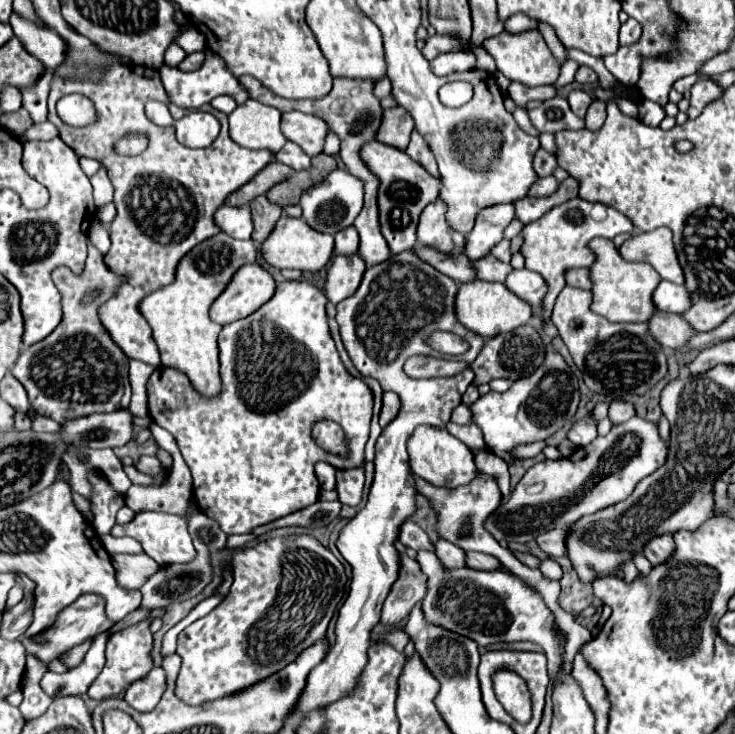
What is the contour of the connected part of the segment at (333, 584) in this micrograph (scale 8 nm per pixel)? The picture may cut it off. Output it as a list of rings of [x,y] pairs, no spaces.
[[[293,534],[283,538],[269,538],[253,548],[237,550],[233,554],[233,586],[229,594],[207,616],[195,620],[179,634],[177,654],[181,656],[181,672],[175,684],[175,696],[189,706],[199,706],[223,696],[233,696],[259,680],[273,676],[281,668],[295,662],[295,658],[325,636],[327,624],[345,592],[345,568],[315,536]]]

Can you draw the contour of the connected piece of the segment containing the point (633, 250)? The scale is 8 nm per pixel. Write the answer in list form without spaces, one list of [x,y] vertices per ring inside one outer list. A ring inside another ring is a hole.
[[[657,228],[651,232],[635,234],[633,238],[621,244],[619,254],[629,262],[651,264],[663,280],[669,280],[673,284],[683,284],[683,270],[677,262],[669,228]]]

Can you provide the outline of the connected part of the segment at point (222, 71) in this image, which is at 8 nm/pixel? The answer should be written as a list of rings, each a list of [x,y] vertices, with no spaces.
[[[207,50],[207,58],[205,58],[203,66],[199,70],[195,70],[195,72],[181,72],[179,68],[161,66],[161,80],[163,80],[163,86],[165,86],[167,94],[169,94],[169,100],[173,104],[177,104],[179,108],[199,108],[199,106],[211,102],[215,96],[221,96],[221,94],[235,96],[237,104],[243,104],[247,100],[245,88],[227,70],[223,58],[221,56],[215,56],[215,52],[211,52],[211,50]]]

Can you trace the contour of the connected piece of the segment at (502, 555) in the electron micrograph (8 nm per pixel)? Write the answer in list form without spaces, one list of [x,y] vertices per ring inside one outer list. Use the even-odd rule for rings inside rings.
[[[479,474],[479,478],[471,480],[471,484],[463,486],[463,488],[435,488],[433,484],[427,484],[423,478],[419,476],[413,476],[415,478],[415,484],[417,484],[417,492],[423,494],[429,502],[431,502],[431,508],[435,510],[437,514],[437,524],[435,524],[435,530],[439,534],[439,538],[459,546],[461,550],[465,552],[483,552],[483,554],[491,554],[495,556],[509,572],[513,572],[515,576],[519,576],[521,580],[525,580],[527,584],[531,584],[531,588],[535,588],[543,598],[545,598],[545,604],[553,610],[555,614],[555,620],[557,624],[561,626],[561,630],[567,634],[567,652],[565,652],[565,666],[571,666],[573,662],[573,656],[579,652],[579,648],[583,644],[587,644],[591,640],[591,632],[581,626],[571,614],[563,612],[557,604],[557,596],[559,596],[559,582],[557,580],[547,580],[547,576],[543,576],[539,570],[533,570],[525,564],[521,564],[509,550],[501,548],[497,544],[497,540],[491,536],[491,532],[487,532],[485,528],[485,520],[487,516],[491,516],[491,512],[495,512],[495,508],[499,506],[501,502],[501,492],[497,488],[497,482],[493,476],[487,476],[487,474]]]

